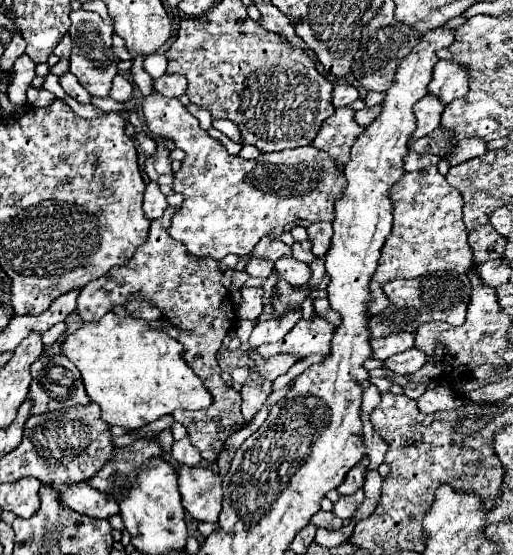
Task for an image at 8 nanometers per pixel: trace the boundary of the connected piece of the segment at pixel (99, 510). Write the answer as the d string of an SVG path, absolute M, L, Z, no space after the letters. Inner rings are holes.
M85 481L83 485L69 485L67 489L59 491L59 499L63 507L97 519L107 519L109 515L119 513L119 507L113 499L91 489L91 485L87 485Z

